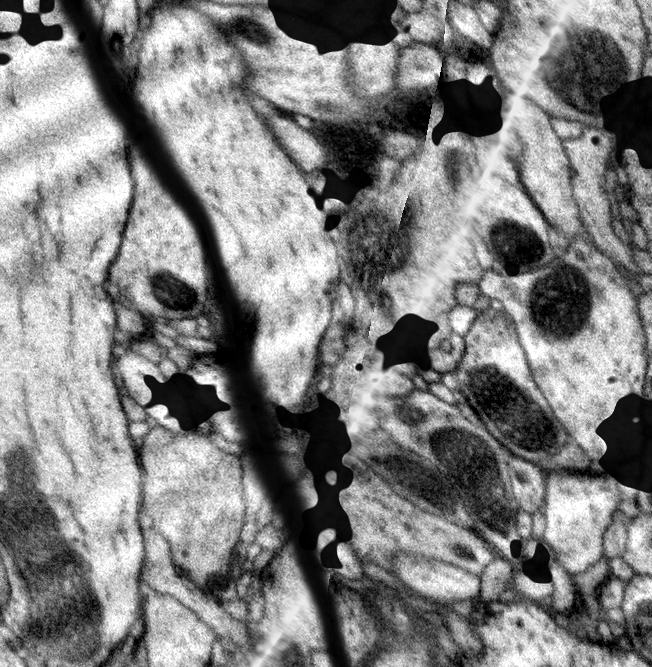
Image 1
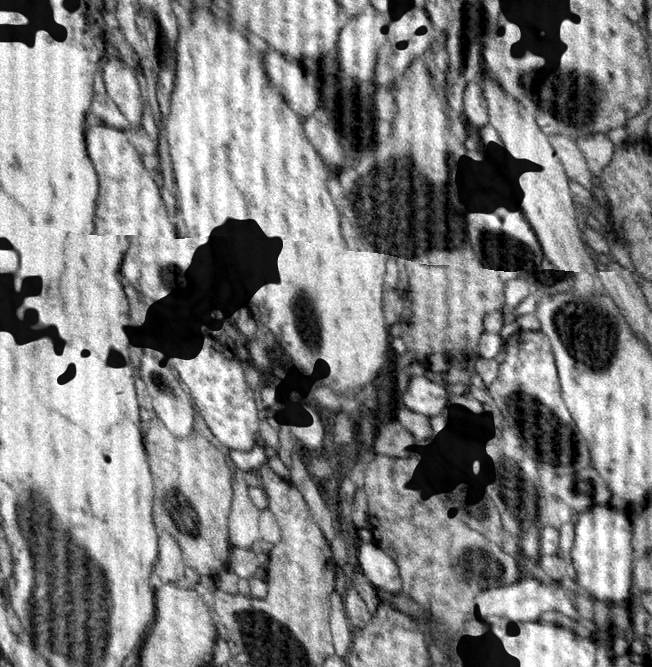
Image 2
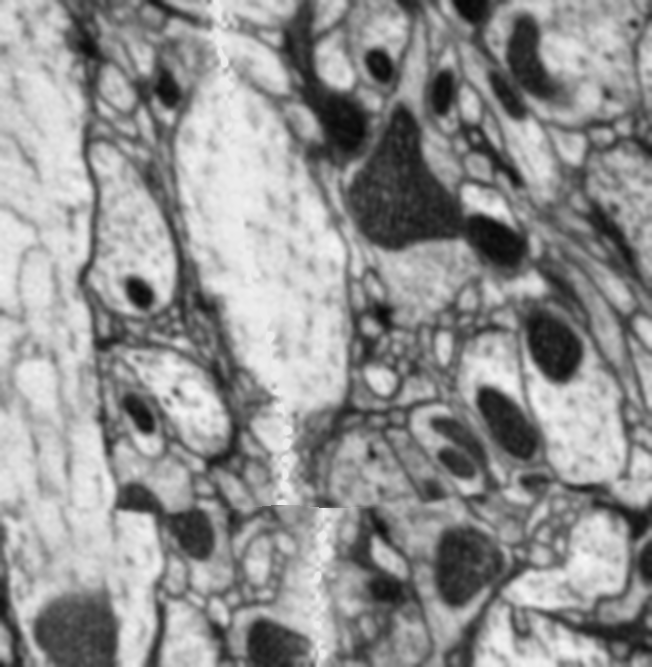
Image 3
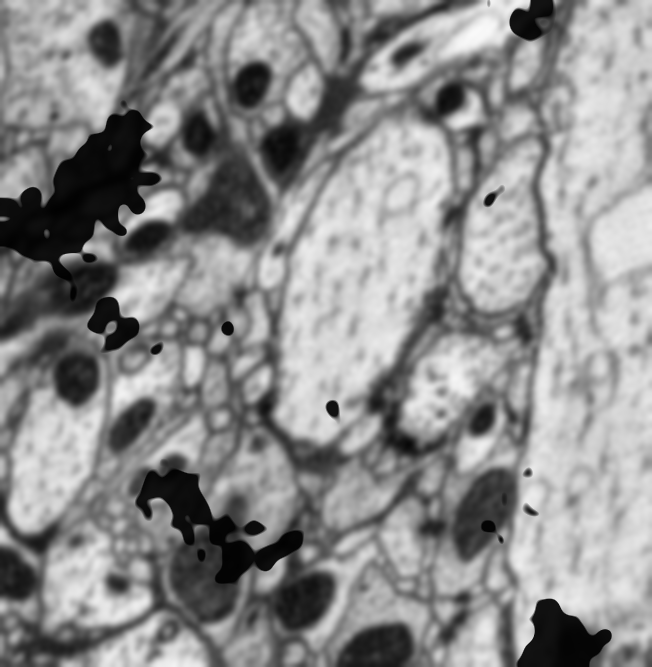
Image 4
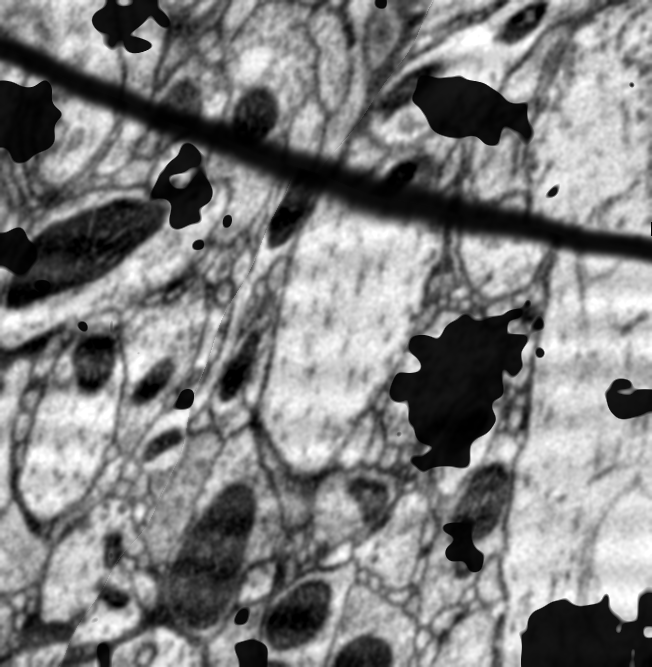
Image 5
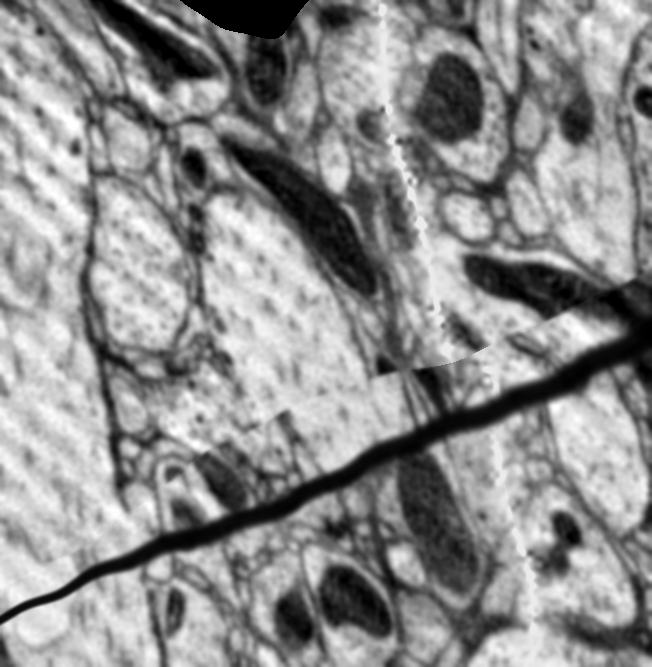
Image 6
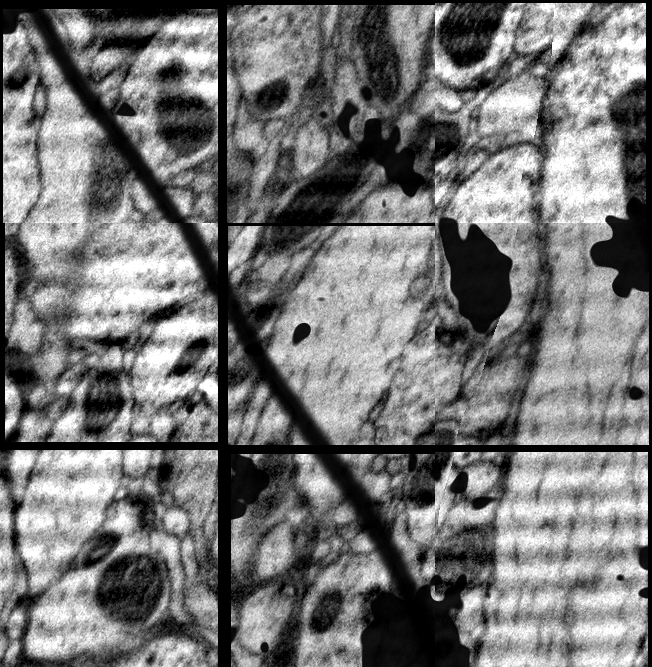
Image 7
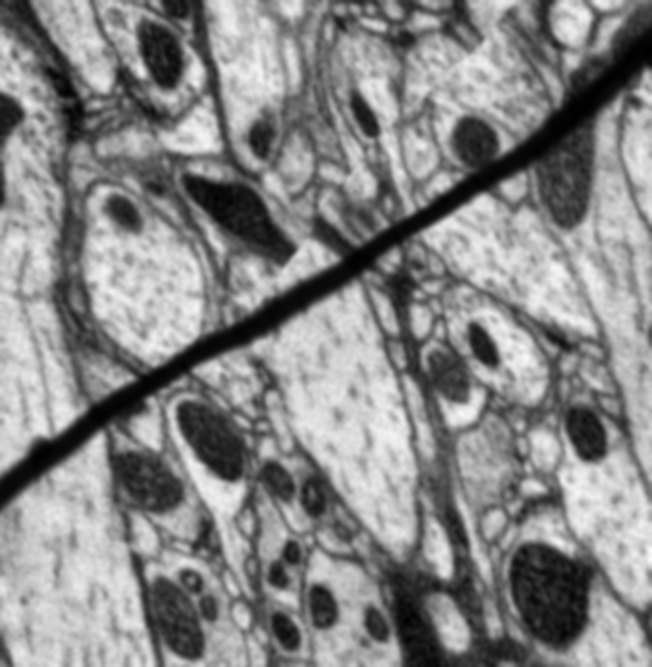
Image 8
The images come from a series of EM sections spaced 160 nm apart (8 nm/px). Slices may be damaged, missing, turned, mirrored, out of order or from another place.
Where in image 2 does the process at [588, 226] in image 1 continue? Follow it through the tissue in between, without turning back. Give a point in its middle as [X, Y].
[597, 151]

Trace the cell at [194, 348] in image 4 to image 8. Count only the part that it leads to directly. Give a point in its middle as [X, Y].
[459, 395]

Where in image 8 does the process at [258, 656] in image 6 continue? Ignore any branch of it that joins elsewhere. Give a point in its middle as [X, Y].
[208, 443]

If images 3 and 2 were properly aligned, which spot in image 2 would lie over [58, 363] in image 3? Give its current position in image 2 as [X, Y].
[95, 355]

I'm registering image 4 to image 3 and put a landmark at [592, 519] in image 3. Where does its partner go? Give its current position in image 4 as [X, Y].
[78, 528]

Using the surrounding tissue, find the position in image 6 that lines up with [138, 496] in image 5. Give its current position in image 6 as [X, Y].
[524, 481]

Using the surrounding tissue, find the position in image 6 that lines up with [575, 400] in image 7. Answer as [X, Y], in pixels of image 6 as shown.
[48, 414]

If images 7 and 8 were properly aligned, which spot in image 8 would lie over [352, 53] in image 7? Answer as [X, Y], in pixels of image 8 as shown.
[297, 85]

